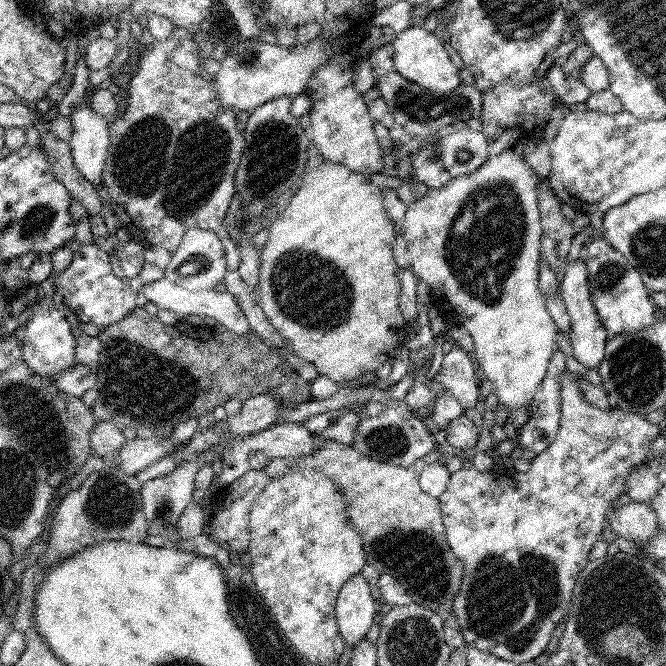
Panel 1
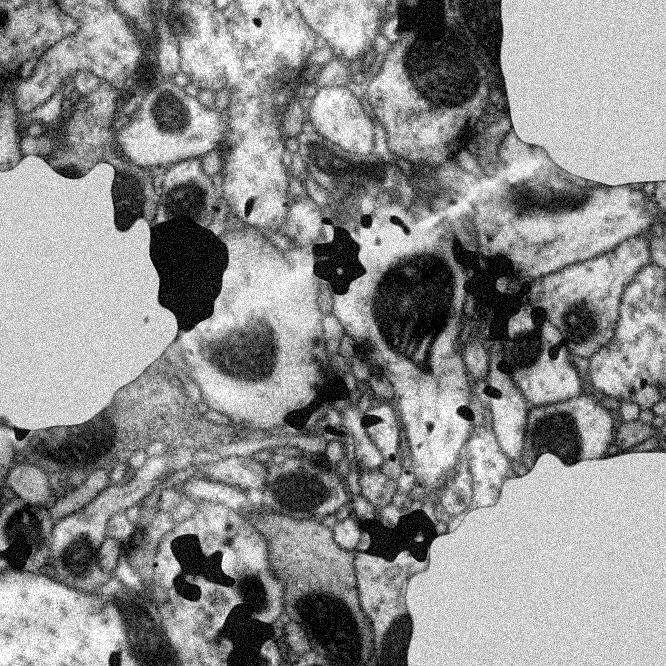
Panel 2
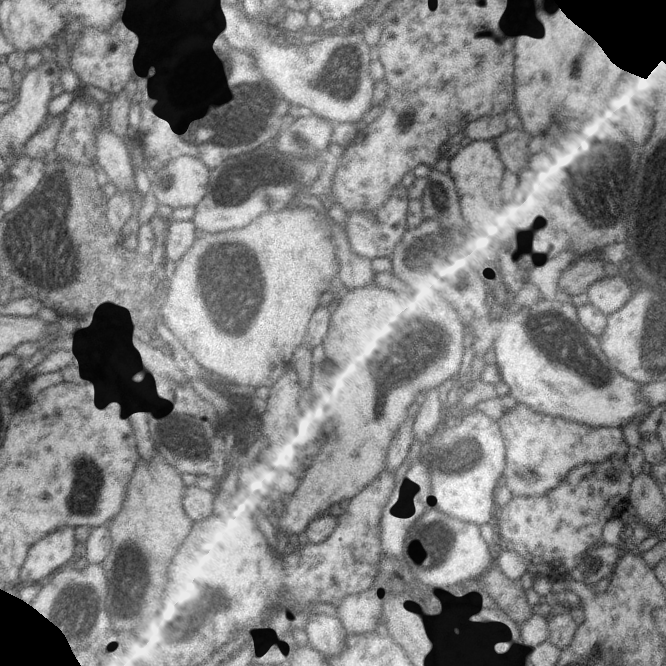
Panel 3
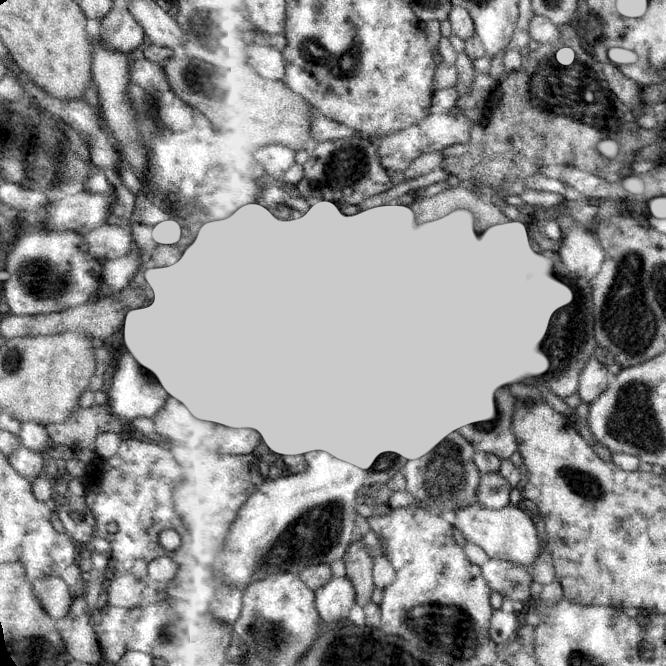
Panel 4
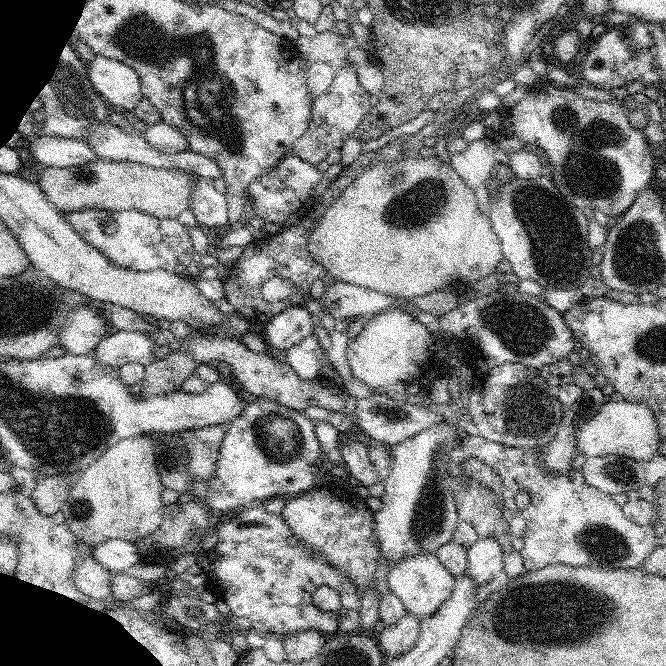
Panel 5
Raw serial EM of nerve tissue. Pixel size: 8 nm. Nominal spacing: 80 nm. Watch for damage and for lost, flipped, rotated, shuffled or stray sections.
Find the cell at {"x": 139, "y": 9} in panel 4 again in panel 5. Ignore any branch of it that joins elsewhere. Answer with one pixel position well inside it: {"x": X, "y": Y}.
{"x": 49, "y": 150}

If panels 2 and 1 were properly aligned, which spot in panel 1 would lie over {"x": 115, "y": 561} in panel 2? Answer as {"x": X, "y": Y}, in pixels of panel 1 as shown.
{"x": 201, "y": 522}

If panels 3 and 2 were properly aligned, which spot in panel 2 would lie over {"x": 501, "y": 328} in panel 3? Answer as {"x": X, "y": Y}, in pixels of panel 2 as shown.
{"x": 470, "y": 228}

